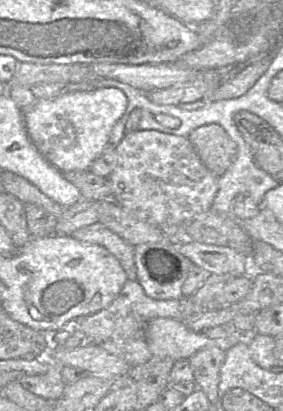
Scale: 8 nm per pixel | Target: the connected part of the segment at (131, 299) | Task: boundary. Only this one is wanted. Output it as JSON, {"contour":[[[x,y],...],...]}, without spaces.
{"contour":[[[210,273],[204,285],[193,295],[168,300],[157,300],[147,296],[137,280],[127,279],[117,297],[101,311],[86,317],[77,318],[60,330],[37,331],[37,334],[50,337],[57,332],[67,330],[70,331],[71,335],[74,330],[80,329],[91,338],[92,344],[121,357],[131,366],[137,366],[147,362],[152,357],[145,337],[145,327],[149,321],[157,317],[184,321],[190,317],[197,316],[206,311],[206,303],[215,300],[216,293],[231,276],[235,275]]]}

